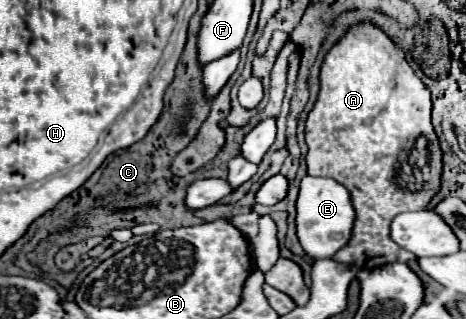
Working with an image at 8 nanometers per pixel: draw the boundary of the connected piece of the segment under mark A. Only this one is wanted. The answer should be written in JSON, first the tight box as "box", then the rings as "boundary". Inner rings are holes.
{"box":[306,21,442,269],"boundary":[[[360,21],[348,27],[338,43],[326,53],[320,67],[320,93],[306,119],[306,163],[308,175],[334,177],[342,183],[350,191],[356,209],[352,239],[346,249],[336,255],[338,261],[358,269],[373,269],[392,261],[408,263],[414,259],[414,255],[390,239],[390,223],[400,213],[426,209],[440,189],[442,151],[430,123],[430,109],[430,91],[414,75],[404,51],[372,21]]]}

